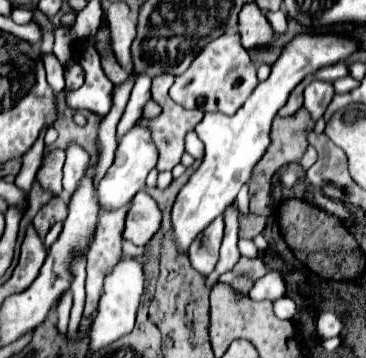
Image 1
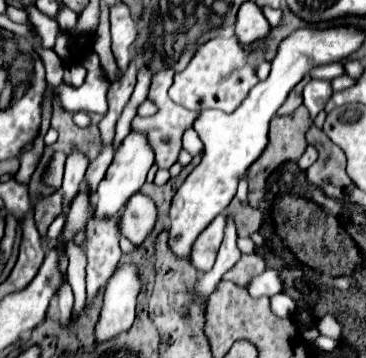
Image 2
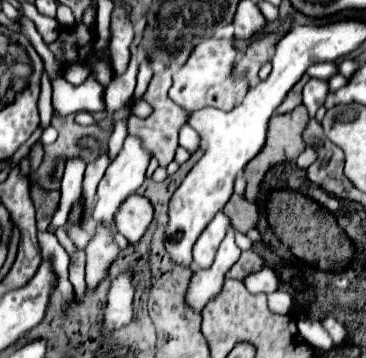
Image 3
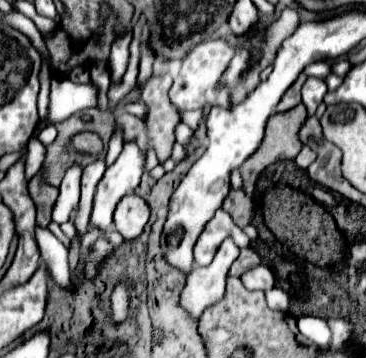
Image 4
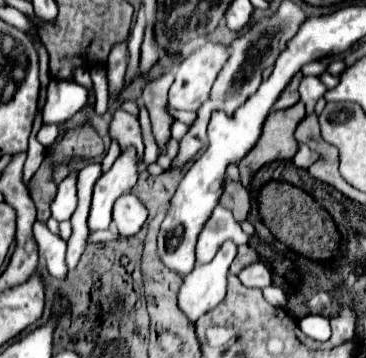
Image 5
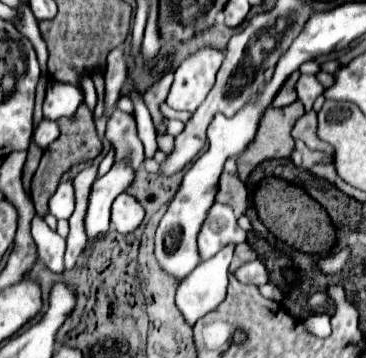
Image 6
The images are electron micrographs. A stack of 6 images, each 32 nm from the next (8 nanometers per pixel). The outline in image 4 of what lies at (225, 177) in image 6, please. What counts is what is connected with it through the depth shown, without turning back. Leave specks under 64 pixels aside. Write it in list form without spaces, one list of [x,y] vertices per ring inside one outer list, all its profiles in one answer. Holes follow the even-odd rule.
[[[230,186],[230,192],[228,192],[226,200],[222,202],[222,208],[232,214],[234,222],[236,222],[240,228],[248,226],[250,220],[252,220],[254,204],[252,204],[252,198],[248,198],[242,188],[240,188],[240,190],[234,190],[234,188]]]

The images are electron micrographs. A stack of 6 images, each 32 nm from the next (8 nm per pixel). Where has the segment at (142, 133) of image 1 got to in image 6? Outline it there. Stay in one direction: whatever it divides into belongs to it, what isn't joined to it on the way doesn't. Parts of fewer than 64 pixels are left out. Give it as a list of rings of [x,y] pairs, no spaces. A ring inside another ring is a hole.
[[[116,164],[112,170],[98,178],[92,184],[88,208],[84,216],[84,228],[88,236],[88,246],[92,246],[102,234],[110,230],[110,206],[112,198],[116,198],[120,192],[126,190],[126,186],[134,180],[134,170],[126,164]]]

